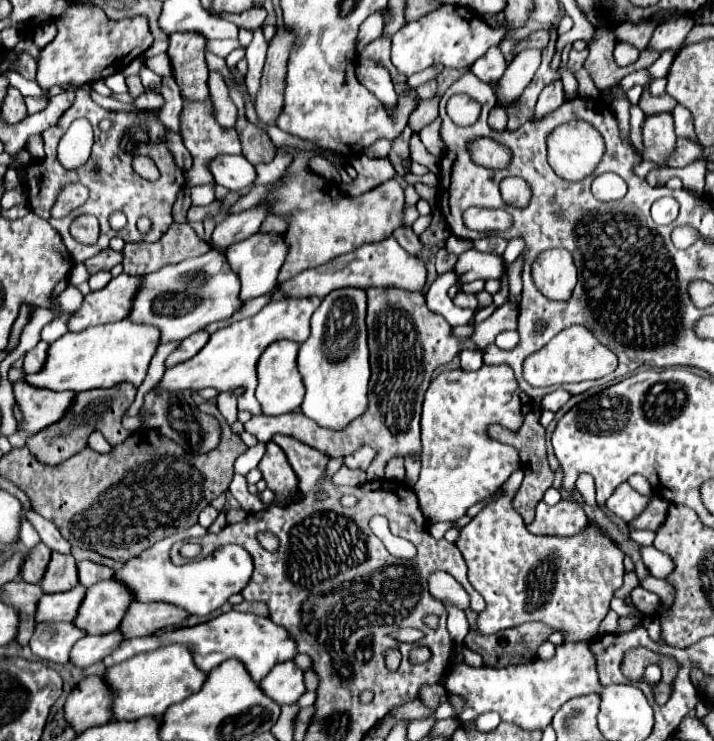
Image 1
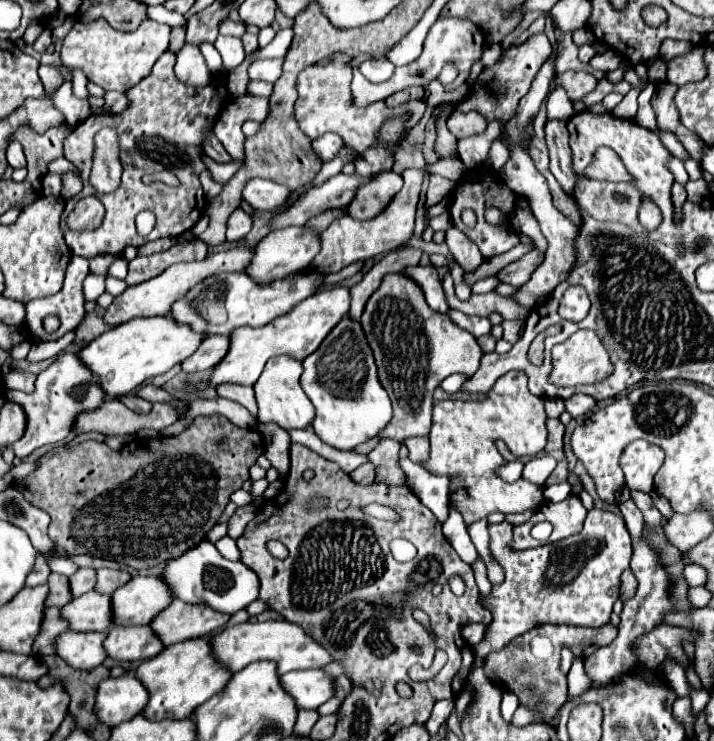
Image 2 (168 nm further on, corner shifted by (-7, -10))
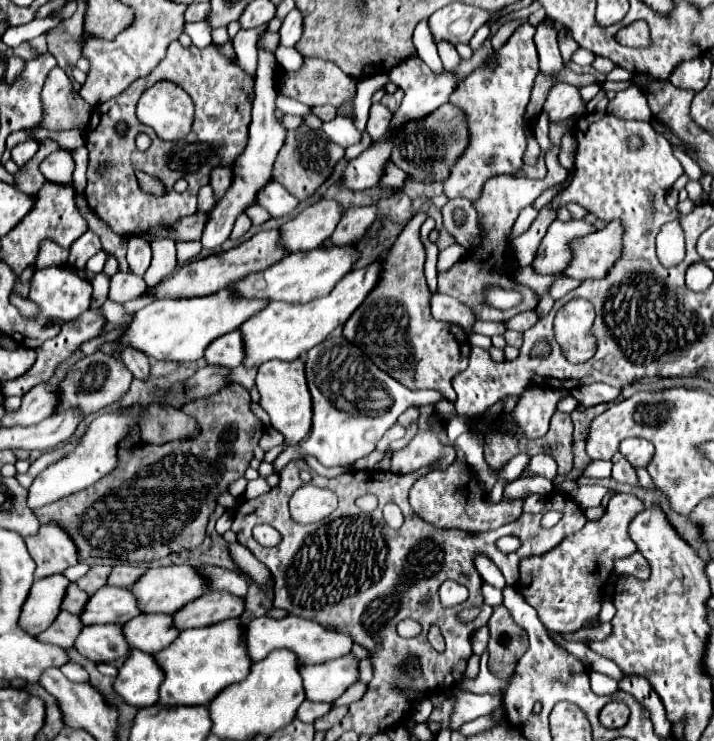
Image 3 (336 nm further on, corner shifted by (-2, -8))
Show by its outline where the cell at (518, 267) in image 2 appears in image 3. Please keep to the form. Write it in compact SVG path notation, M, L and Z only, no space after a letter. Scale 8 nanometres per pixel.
M554 221L542 239L540 245L540 255L536 255L532 267L536 273L542 275L552 275L552 273L562 273L564 265L568 265L572 257L572 241L586 237L588 233L596 233L596 227L588 221Z

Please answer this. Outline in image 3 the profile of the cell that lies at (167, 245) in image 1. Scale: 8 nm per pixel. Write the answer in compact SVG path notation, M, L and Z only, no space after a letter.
M76 195L76 206L79 208L81 215L88 221L88 227L92 231L96 231L100 235L102 241L102 249L116 255L118 263L120 263L120 271L130 271L128 263L126 263L126 241L120 235L114 235L112 229L108 229L108 225L104 225L104 221L100 221L93 211L89 208L85 197Z

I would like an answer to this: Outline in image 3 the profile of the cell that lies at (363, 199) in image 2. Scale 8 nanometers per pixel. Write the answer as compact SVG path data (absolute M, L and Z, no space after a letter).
M376 205L370 207L350 207L342 221L338 223L336 231L332 233L330 241L334 245L344 245L344 243L354 243L360 241L366 233L366 229L372 225L376 219Z

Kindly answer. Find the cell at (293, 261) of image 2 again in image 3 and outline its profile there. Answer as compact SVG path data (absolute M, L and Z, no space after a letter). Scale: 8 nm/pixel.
M322 199L282 225L282 245L292 253L316 249L334 233L342 215L344 207L340 203Z

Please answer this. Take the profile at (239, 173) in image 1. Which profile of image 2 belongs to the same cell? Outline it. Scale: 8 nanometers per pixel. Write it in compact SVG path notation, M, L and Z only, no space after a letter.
M249 179L249 183L243 187L243 199L253 209L273 211L281 207L289 199L289 195L291 191L287 187L267 179Z

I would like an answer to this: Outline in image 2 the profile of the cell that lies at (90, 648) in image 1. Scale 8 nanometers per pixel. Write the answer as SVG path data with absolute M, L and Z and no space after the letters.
M139 625L111 627L107 639L103 641L103 649L113 661L145 661L155 657L163 645L149 625Z

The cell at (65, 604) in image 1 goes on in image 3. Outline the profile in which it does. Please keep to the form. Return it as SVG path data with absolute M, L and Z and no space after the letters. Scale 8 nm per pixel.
M106 585L88 599L80 619L84 625L126 623L140 613L138 601L130 589Z

